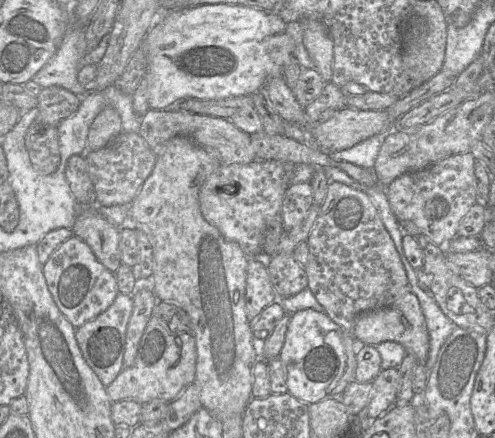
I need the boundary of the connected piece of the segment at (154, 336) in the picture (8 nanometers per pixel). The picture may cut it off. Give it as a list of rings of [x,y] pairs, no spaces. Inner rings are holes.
[[[151,316],[140,339],[134,363],[121,370],[106,392],[112,403],[133,400],[146,404],[155,399],[171,402],[194,383],[197,351],[192,333],[172,332],[159,317]]]

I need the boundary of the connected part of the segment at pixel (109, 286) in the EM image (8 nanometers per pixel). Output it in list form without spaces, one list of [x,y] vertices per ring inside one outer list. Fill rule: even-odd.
[[[74,234],[43,264],[43,273],[54,302],[75,328],[104,312],[119,293],[115,274],[100,263],[86,242]]]

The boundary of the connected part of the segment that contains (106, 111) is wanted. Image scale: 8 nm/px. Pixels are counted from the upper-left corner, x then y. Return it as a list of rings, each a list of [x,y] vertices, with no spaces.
[[[111,106],[105,107],[90,126],[87,150],[94,151],[106,146],[121,132],[122,122],[119,113]]]

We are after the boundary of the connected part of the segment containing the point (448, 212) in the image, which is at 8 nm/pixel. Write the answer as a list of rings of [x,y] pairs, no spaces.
[[[468,151],[448,156],[423,170],[405,173],[385,188],[390,208],[399,222],[411,221],[422,234],[436,246],[444,247],[456,238],[459,223],[476,203],[477,182],[475,177],[475,157]]]

